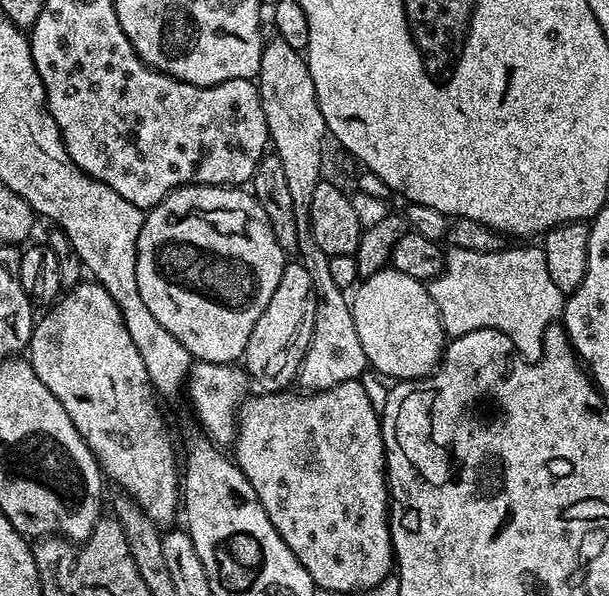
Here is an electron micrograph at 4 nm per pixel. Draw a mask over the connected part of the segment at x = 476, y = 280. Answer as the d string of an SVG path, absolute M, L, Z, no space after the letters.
M542 248L514 249L499 253L446 250L443 270L429 283L444 334L460 337L469 331L492 329L509 335L512 350L532 363L543 358L543 336L563 316L565 294L553 283Z

